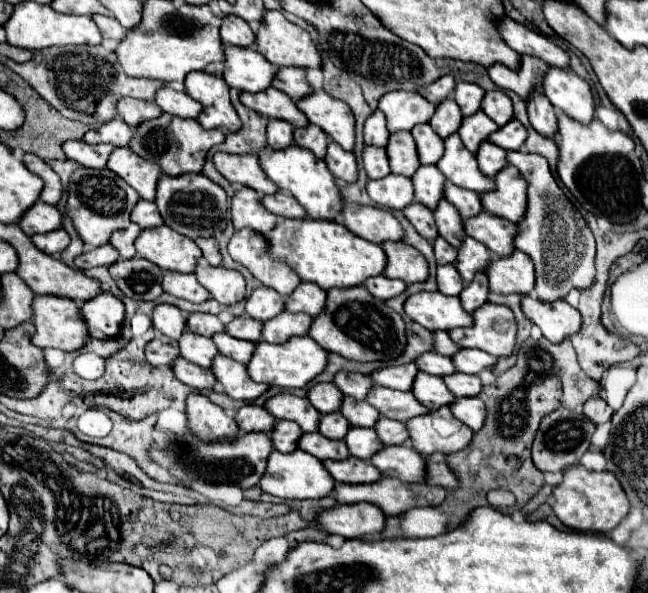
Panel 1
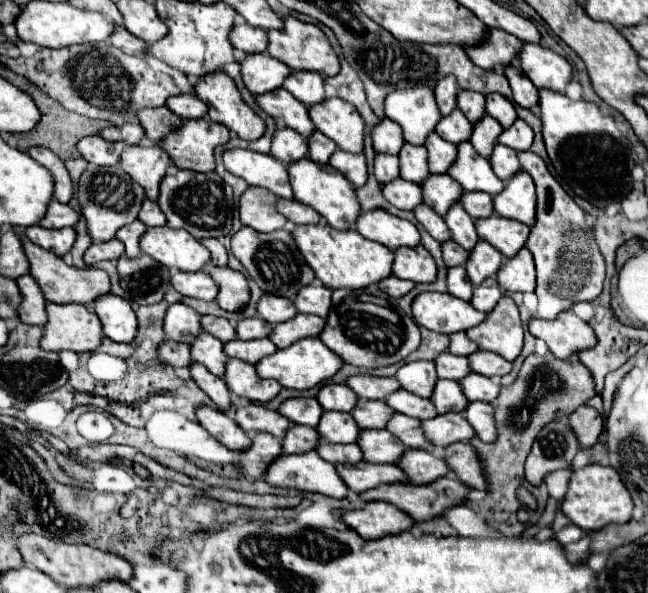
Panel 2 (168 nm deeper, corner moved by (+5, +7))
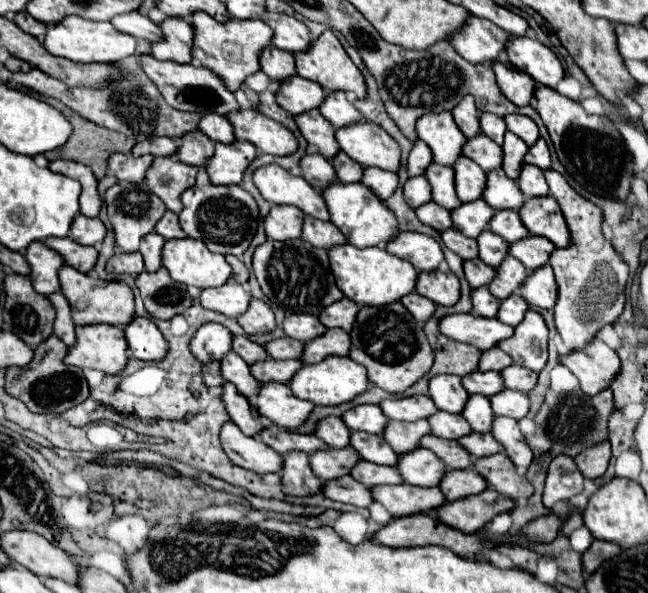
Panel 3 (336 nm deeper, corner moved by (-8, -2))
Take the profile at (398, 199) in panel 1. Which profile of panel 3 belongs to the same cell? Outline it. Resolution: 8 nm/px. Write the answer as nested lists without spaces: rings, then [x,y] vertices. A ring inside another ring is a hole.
[[[435,202],[423,204],[423,206],[421,206],[421,208],[417,208],[415,212],[417,212],[417,218],[419,218],[423,224],[427,224],[427,226],[431,226],[431,228],[439,230],[439,232],[443,232],[443,230],[451,228],[451,218],[449,218],[449,214],[451,214],[451,212],[449,212],[449,210],[445,210],[443,206],[435,204]]]

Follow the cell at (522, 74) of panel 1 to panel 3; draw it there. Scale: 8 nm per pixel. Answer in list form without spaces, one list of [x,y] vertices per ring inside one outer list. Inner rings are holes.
[[[469,14],[463,26],[451,34],[449,42],[455,50],[459,50],[459,56],[469,60],[471,64],[481,64],[493,62],[503,56],[507,38],[509,34],[493,22]]]

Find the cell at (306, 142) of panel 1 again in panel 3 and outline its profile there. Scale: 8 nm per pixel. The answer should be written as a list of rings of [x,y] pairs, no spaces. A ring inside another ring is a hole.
[[[339,152],[333,160],[331,160],[335,172],[337,172],[337,178],[343,182],[343,184],[351,184],[351,182],[361,182],[363,178],[363,166],[361,164],[355,164],[355,160],[351,160],[347,154]]]

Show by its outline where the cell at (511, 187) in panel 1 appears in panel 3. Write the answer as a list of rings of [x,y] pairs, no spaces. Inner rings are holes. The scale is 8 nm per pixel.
[[[553,196],[529,198],[519,210],[519,216],[531,234],[549,238],[557,248],[567,248],[567,222],[563,220],[563,212]]]

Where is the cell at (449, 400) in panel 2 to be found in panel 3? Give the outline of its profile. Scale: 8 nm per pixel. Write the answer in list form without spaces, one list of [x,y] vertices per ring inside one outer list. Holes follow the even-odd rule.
[[[469,396],[463,416],[475,432],[481,432],[481,434],[491,432],[491,420],[495,418],[495,414],[491,410],[491,402],[487,396]]]

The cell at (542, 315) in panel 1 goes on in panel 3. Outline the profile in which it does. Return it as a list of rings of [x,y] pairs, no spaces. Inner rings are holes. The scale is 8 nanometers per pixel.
[[[599,338],[591,340],[583,352],[571,352],[569,356],[563,356],[561,364],[579,378],[581,390],[589,396],[609,388],[621,368],[619,356]]]

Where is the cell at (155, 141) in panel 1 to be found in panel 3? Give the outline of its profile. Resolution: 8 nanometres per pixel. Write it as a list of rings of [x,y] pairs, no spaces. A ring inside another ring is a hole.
[[[247,142],[215,144],[215,156],[207,162],[213,184],[241,184],[249,164],[257,158],[257,148]]]

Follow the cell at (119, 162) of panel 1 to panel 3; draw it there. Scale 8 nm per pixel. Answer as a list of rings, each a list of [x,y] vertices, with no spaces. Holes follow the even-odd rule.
[[[175,156],[155,158],[153,166],[147,170],[147,186],[165,202],[171,212],[179,214],[183,208],[181,194],[195,184],[197,170],[199,168],[175,160]]]

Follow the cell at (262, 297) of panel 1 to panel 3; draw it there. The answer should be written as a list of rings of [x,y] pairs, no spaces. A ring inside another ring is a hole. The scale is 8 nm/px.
[[[291,314],[283,322],[283,330],[285,330],[285,334],[289,338],[309,342],[315,336],[321,336],[327,328],[319,322],[317,316],[311,316],[311,314]]]

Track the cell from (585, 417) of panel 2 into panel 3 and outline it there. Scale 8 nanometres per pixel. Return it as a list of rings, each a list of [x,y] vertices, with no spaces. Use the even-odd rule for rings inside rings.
[[[603,442],[603,444],[597,444],[593,448],[583,450],[575,458],[575,464],[577,464],[579,472],[585,478],[595,480],[595,478],[599,478],[599,476],[605,474],[607,464],[609,464],[609,458],[611,458],[611,446],[609,446],[609,442]]]

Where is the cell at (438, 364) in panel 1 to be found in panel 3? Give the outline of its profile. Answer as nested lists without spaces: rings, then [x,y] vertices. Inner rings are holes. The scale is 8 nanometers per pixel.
[[[473,372],[471,376],[463,378],[463,386],[469,394],[481,394],[487,398],[505,388],[501,372]]]

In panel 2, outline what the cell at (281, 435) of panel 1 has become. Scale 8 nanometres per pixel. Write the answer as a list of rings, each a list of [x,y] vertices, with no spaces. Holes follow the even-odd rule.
[[[292,423],[286,435],[282,437],[282,447],[284,453],[306,453],[312,451],[318,441],[320,441],[318,431],[314,431],[312,427],[302,427],[298,423]]]

